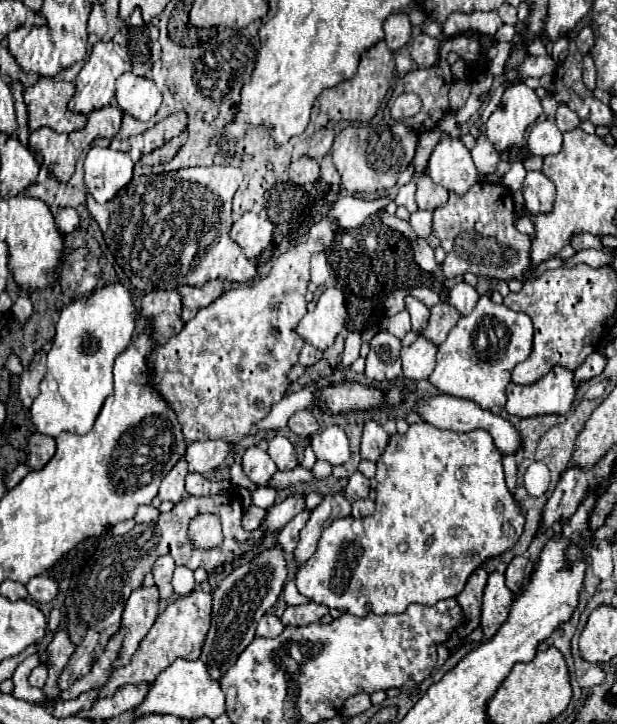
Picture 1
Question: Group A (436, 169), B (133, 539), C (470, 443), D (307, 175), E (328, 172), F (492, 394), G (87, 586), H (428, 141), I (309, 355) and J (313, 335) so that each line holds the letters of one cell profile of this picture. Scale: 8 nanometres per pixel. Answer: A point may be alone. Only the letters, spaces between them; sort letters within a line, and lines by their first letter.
A
B G
C
D
E
F
H
I
J

